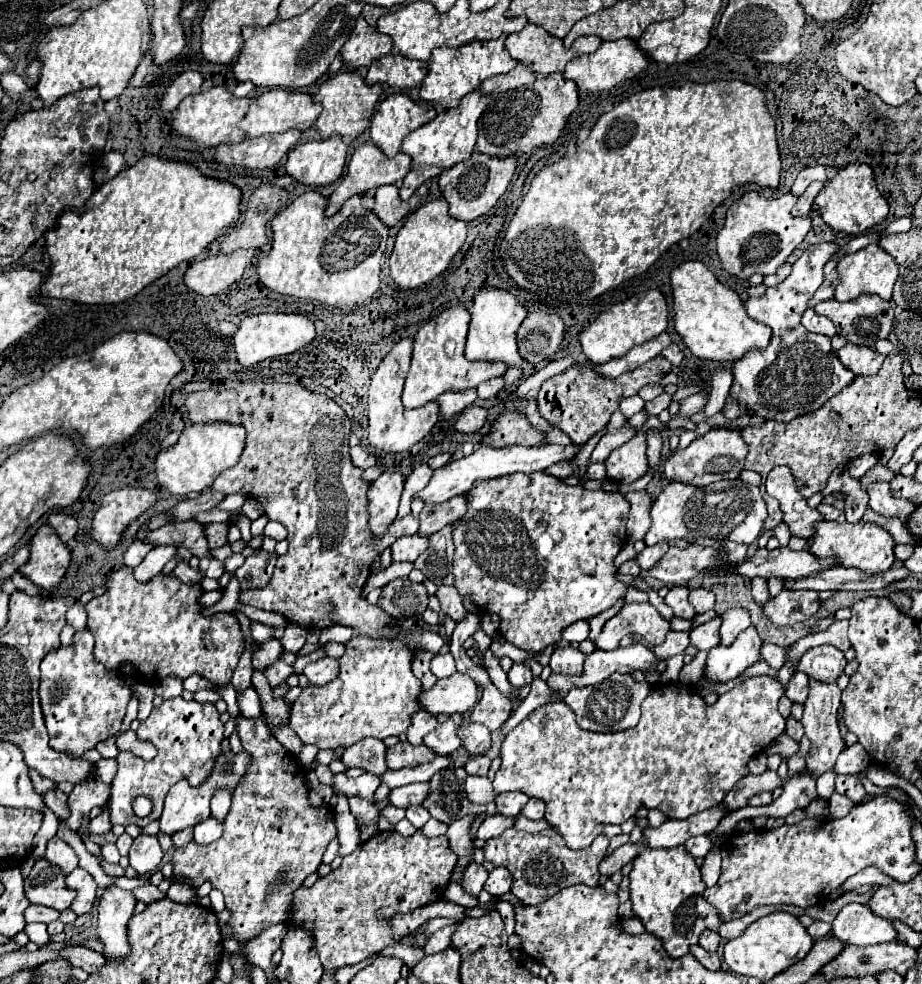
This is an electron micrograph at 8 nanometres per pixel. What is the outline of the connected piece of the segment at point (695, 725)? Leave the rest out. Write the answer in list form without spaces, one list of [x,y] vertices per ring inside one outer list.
[[[753,676],[753,678],[745,678],[741,684],[737,684],[733,690],[721,694],[717,698],[717,702],[713,706],[705,704],[703,696],[689,688],[689,686],[683,686],[683,684],[657,684],[651,688],[649,696],[643,700],[643,706],[641,706],[641,720],[635,728],[629,728],[629,730],[623,730],[623,732],[611,732],[611,734],[595,734],[595,732],[587,732],[587,730],[581,730],[575,722],[575,714],[573,710],[569,710],[569,706],[565,706],[561,700],[559,702],[549,702],[549,704],[543,704],[539,708],[535,708],[513,732],[507,734],[507,738],[503,740],[503,746],[501,746],[501,768],[493,780],[493,788],[495,792],[511,792],[511,790],[519,790],[523,794],[527,794],[529,798],[539,798],[545,802],[545,820],[565,838],[567,846],[573,848],[573,850],[579,850],[579,848],[587,848],[601,832],[603,832],[603,826],[607,824],[623,824],[627,818],[635,816],[637,810],[641,806],[645,808],[659,808],[667,818],[677,818],[677,820],[685,820],[697,812],[703,812],[703,810],[709,810],[713,806],[717,806],[723,801],[727,792],[741,780],[745,778],[750,771],[748,768],[749,760],[761,752],[765,752],[765,748],[777,738],[783,734],[785,730],[785,718],[779,714],[777,710],[777,704],[779,704],[779,698],[785,694],[785,688],[775,680],[775,678],[769,678],[769,676]]]

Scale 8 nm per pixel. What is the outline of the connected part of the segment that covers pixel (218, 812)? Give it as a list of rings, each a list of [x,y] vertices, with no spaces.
[[[219,788],[217,792],[213,792],[211,796],[211,814],[217,818],[217,820],[223,820],[227,816],[227,810],[229,810],[229,804],[231,804],[231,788]]]

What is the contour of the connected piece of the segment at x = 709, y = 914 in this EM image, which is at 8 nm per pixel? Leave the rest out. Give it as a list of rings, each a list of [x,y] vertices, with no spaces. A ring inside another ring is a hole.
[[[683,846],[667,850],[645,848],[635,860],[629,874],[629,894],[633,902],[633,914],[645,926],[645,932],[657,936],[663,942],[665,952],[671,958],[681,958],[689,952],[689,946],[699,942],[705,928],[719,928],[721,922],[713,918],[713,908],[701,898],[705,882],[701,880],[699,866]]]

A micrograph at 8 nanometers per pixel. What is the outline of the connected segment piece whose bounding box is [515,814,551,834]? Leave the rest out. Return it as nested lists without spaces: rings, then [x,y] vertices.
[[[521,814],[515,818],[515,830],[523,830],[523,832],[529,832],[529,834],[539,834],[547,828],[551,828],[551,826],[545,820],[531,822],[531,820],[525,820],[525,816],[521,816]]]

